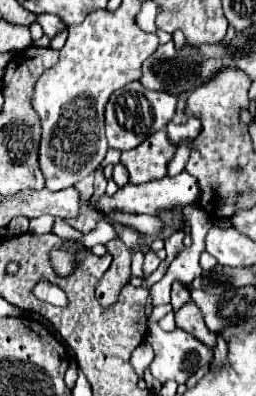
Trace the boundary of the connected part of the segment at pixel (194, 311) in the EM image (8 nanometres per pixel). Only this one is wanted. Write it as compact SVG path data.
M188 303L182 309L176 311L176 327L184 329L186 333L194 335L198 341L202 341L208 349L216 347L216 333L208 331L206 323L204 323L204 315L200 313L200 309L196 307L196 303Z

